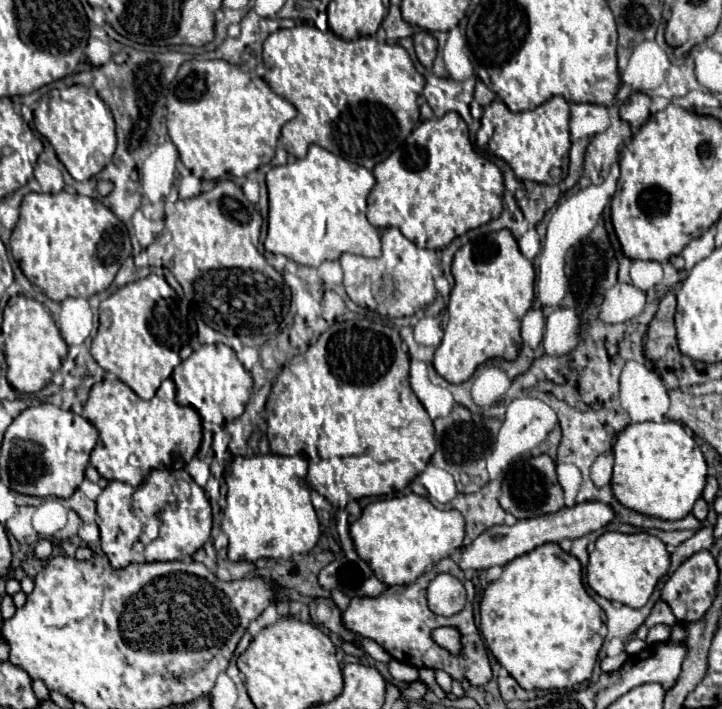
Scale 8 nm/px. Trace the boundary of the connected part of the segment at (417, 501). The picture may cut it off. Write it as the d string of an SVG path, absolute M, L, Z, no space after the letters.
M418 494L386 498L368 504L360 518L352 522L350 536L358 556L384 580L388 586L410 584L424 570L452 556L464 540L464 518L456 510L440 510Z

